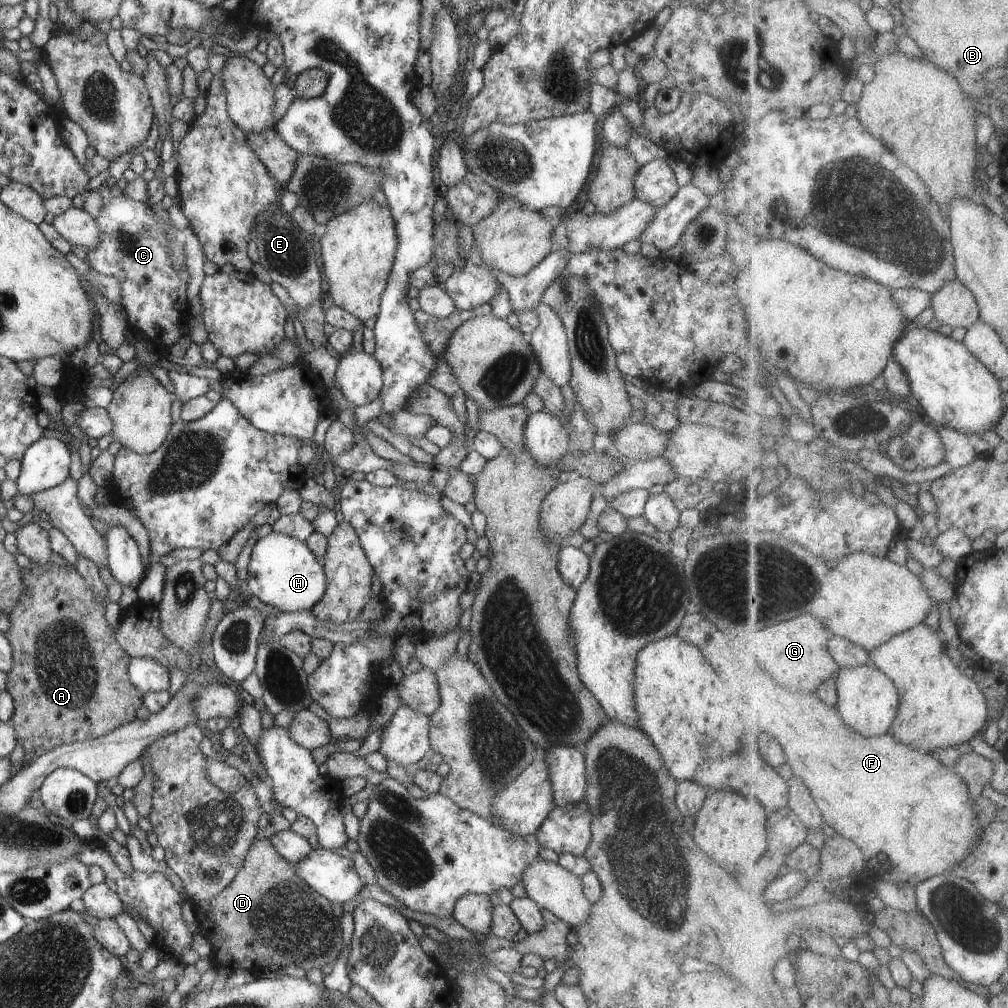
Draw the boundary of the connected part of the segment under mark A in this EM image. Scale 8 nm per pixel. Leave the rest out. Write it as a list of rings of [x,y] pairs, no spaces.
[[[31,562],[26,567],[22,567],[21,572],[25,587],[19,596],[19,601],[16,601],[13,611],[7,616],[10,620],[10,628],[4,633],[11,642],[13,650],[13,665],[6,672],[7,681],[5,689],[12,695],[15,701],[15,710],[10,721],[13,724],[16,738],[22,746],[22,750],[25,751],[25,760],[28,761],[59,746],[91,741],[123,724],[131,723],[136,719],[136,712],[143,705],[143,694],[130,682],[127,666],[131,656],[118,644],[114,631],[106,622],[104,616],[106,605],[103,604],[103,601],[95,599],[95,593],[88,588],[86,581],[80,576],[80,573],[73,566],[66,564],[56,565],[51,562],[44,564],[34,564]]]

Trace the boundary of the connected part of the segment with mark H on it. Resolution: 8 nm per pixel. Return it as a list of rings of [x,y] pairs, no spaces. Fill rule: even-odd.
[[[271,532],[265,538],[257,540],[252,548],[247,573],[243,592],[248,597],[253,594],[280,613],[310,611],[327,589],[327,578],[321,560],[304,541],[282,533]]]

